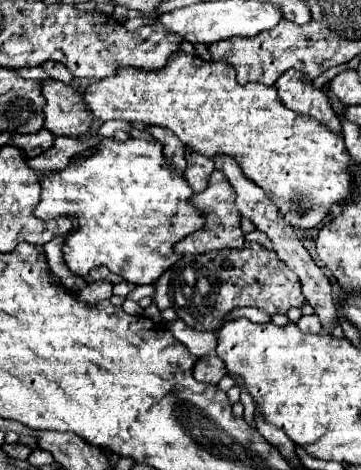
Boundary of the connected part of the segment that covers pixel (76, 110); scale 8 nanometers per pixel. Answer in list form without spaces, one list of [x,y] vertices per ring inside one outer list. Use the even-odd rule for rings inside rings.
[[[43,79],[43,97],[45,97],[45,127],[53,135],[85,135],[93,123],[91,113],[83,101],[83,95],[73,87],[55,81]]]

